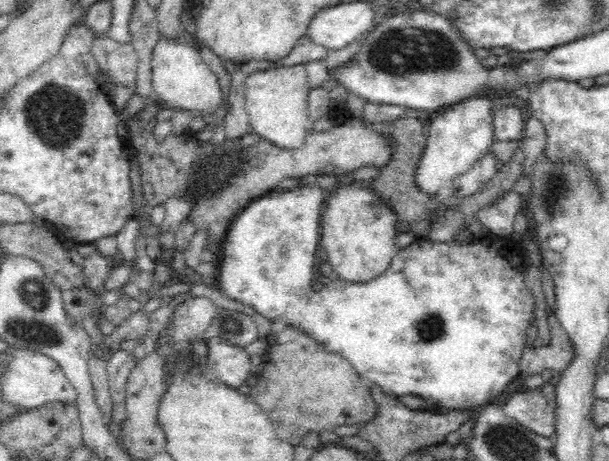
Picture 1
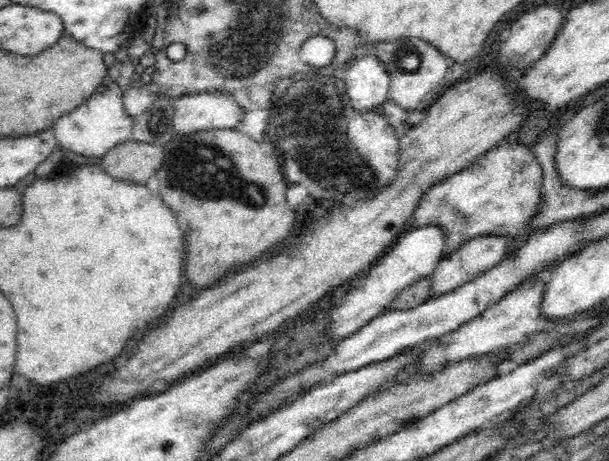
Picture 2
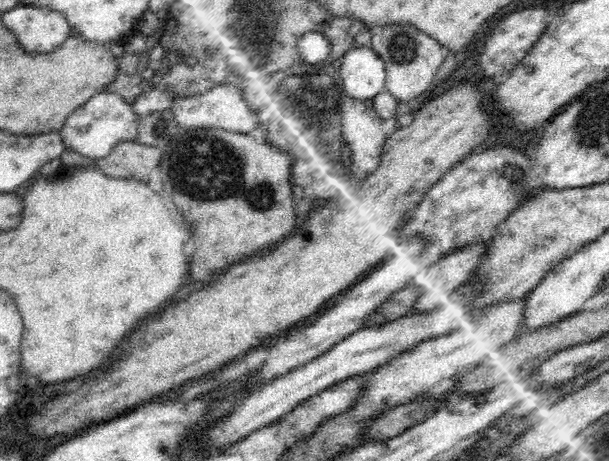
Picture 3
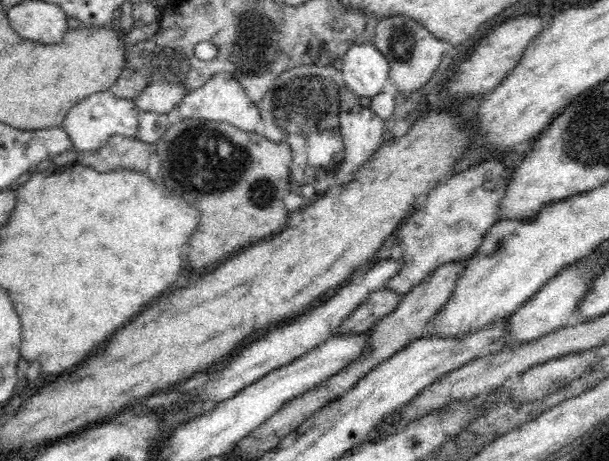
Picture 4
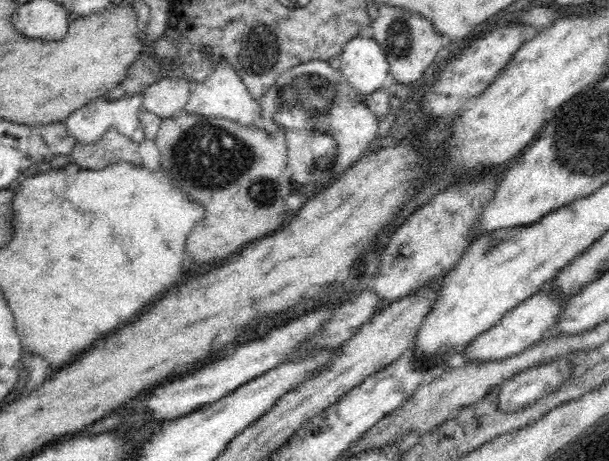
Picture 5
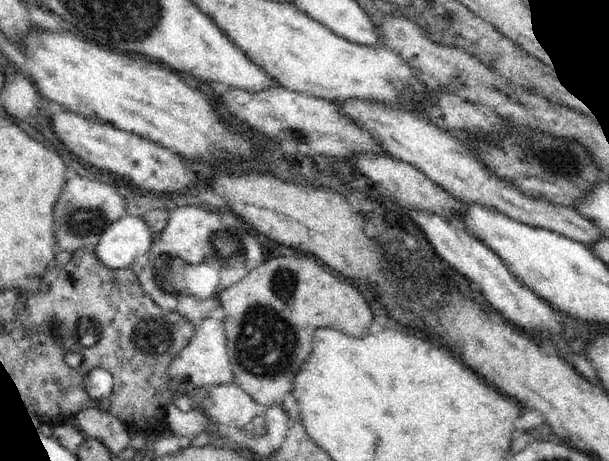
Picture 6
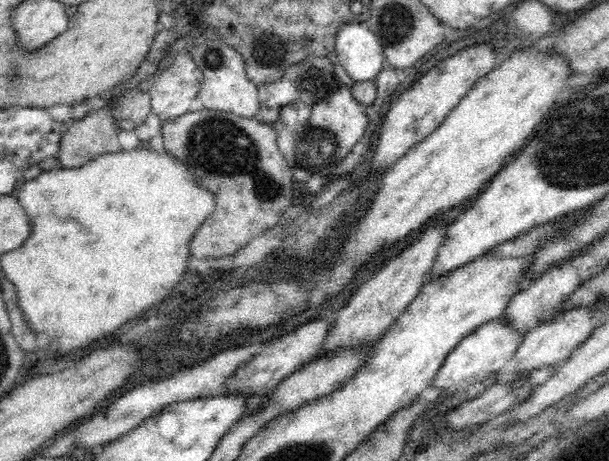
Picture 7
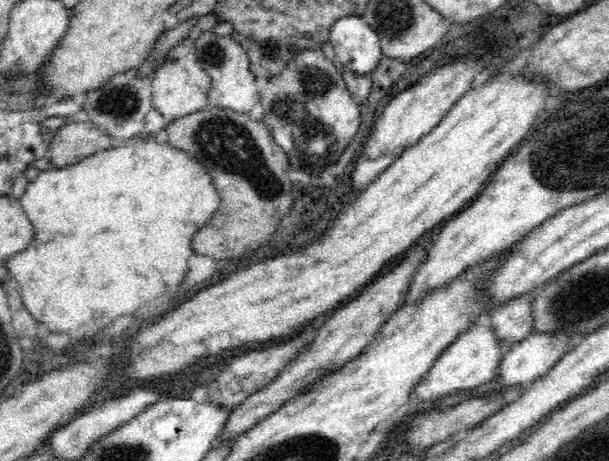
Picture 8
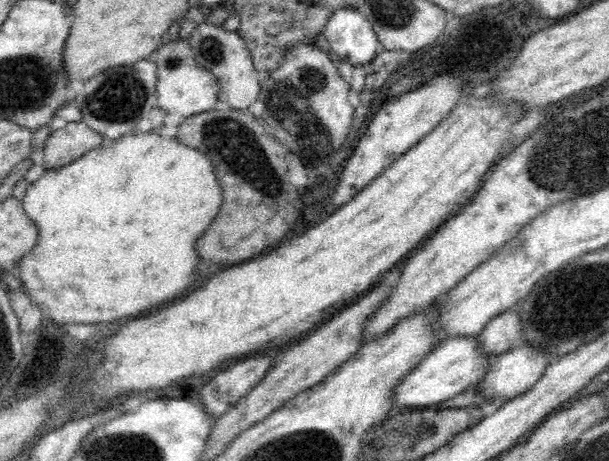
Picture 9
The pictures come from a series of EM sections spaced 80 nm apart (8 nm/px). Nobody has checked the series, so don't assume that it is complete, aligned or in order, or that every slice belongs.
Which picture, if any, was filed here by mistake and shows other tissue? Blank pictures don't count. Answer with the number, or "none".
1

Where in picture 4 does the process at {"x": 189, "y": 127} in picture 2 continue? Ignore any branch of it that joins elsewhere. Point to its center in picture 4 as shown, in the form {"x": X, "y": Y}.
{"x": 221, "y": 99}

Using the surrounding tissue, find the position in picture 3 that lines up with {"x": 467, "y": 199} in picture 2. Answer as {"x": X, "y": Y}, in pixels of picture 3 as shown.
{"x": 464, "y": 196}

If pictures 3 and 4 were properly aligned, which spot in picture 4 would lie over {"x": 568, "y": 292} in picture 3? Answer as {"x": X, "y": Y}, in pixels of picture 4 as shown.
{"x": 571, "y": 295}

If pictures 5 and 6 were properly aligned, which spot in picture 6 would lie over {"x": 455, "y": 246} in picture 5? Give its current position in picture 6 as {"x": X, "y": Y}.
{"x": 262, "y": 85}

